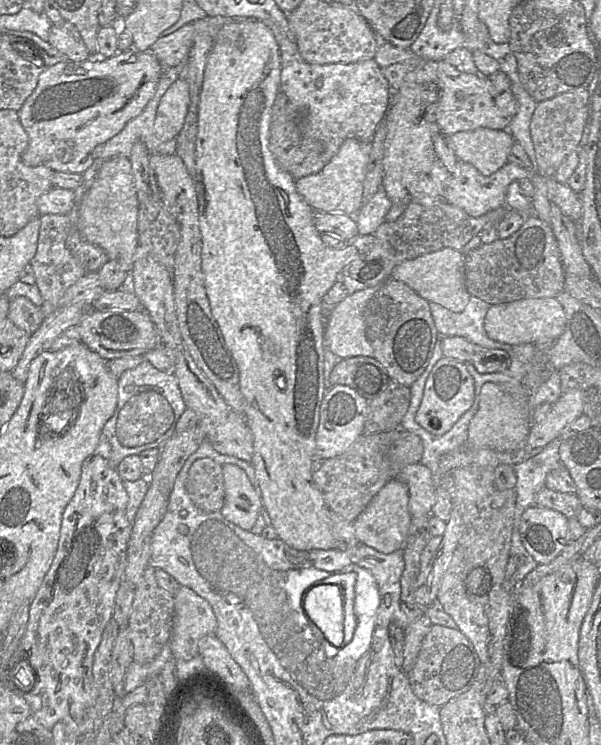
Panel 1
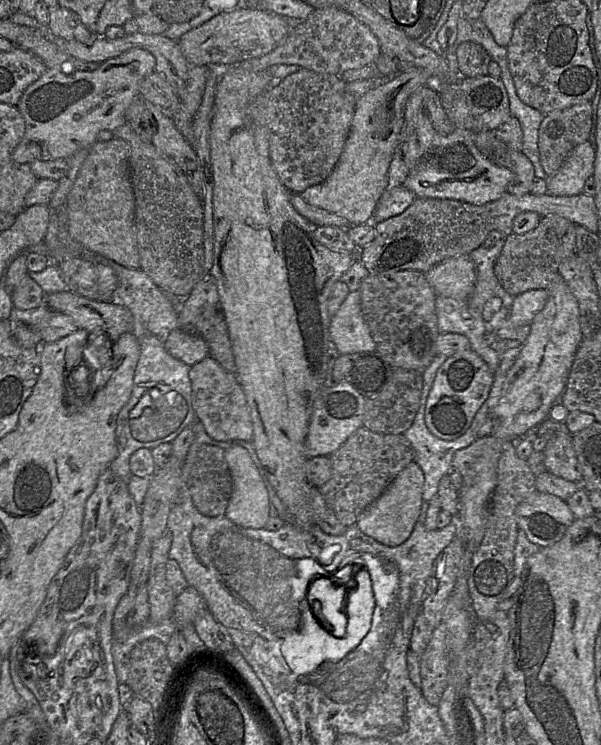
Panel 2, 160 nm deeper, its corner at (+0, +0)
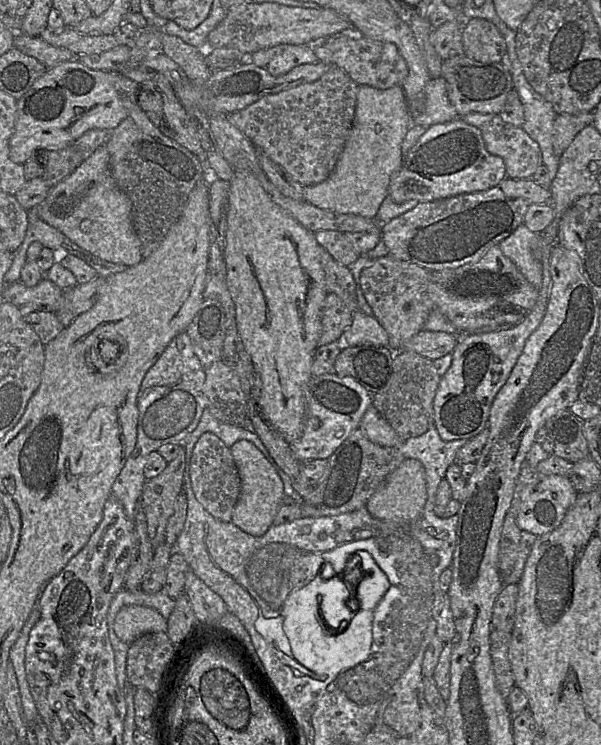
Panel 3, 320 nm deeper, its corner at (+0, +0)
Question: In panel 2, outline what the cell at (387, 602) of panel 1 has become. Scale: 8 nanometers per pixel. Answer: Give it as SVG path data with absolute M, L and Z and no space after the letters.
M427 511L420 512L417 523L410 537L402 544L390 547L379 543L371 537L356 537L348 547L350 554L370 553L381 559L394 562L399 570L400 587L398 598L401 608L407 608L402 616L402 622L413 625L420 613L420 602L423 599L427 581L432 574L435 560L450 542L457 536L457 525L451 525L442 529L427 530L424 526Z

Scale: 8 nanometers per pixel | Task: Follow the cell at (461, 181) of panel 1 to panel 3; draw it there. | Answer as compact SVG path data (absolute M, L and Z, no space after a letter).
M457 118L448 124L433 125L426 129L426 132L420 137L392 177L388 196L397 203L403 203L408 200L430 202L486 191L498 186L506 178L508 178L508 175L504 161L487 151L479 129L468 125L463 119Z

